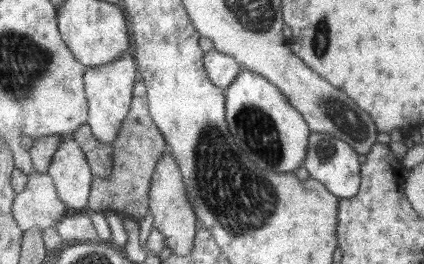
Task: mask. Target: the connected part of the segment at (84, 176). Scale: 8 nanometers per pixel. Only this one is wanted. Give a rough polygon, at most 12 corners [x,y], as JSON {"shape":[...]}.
{"shape":[[73,135],[47,172],[75,212],[88,209],[95,174]]}

